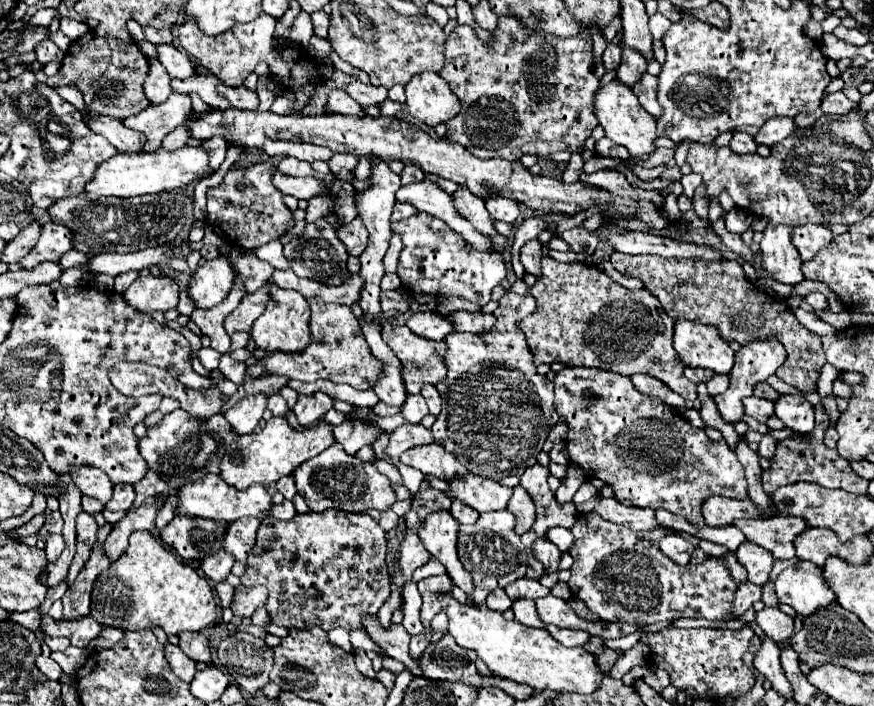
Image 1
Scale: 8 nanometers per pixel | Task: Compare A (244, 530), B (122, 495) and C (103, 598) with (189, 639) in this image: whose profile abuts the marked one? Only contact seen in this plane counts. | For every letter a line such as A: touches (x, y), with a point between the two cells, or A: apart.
A: apart
B: apart
C: touches (191, 630)

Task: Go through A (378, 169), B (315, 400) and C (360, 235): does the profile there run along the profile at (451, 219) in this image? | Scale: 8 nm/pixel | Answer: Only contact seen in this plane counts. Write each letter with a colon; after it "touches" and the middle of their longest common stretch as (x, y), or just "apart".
A: touches (395, 194)
B: apart
C: apart

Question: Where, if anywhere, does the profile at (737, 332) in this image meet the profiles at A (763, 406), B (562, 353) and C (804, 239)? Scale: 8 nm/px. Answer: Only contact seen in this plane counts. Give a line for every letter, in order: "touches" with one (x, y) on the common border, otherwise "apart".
A: apart
B: touches (660, 304)
C: apart

